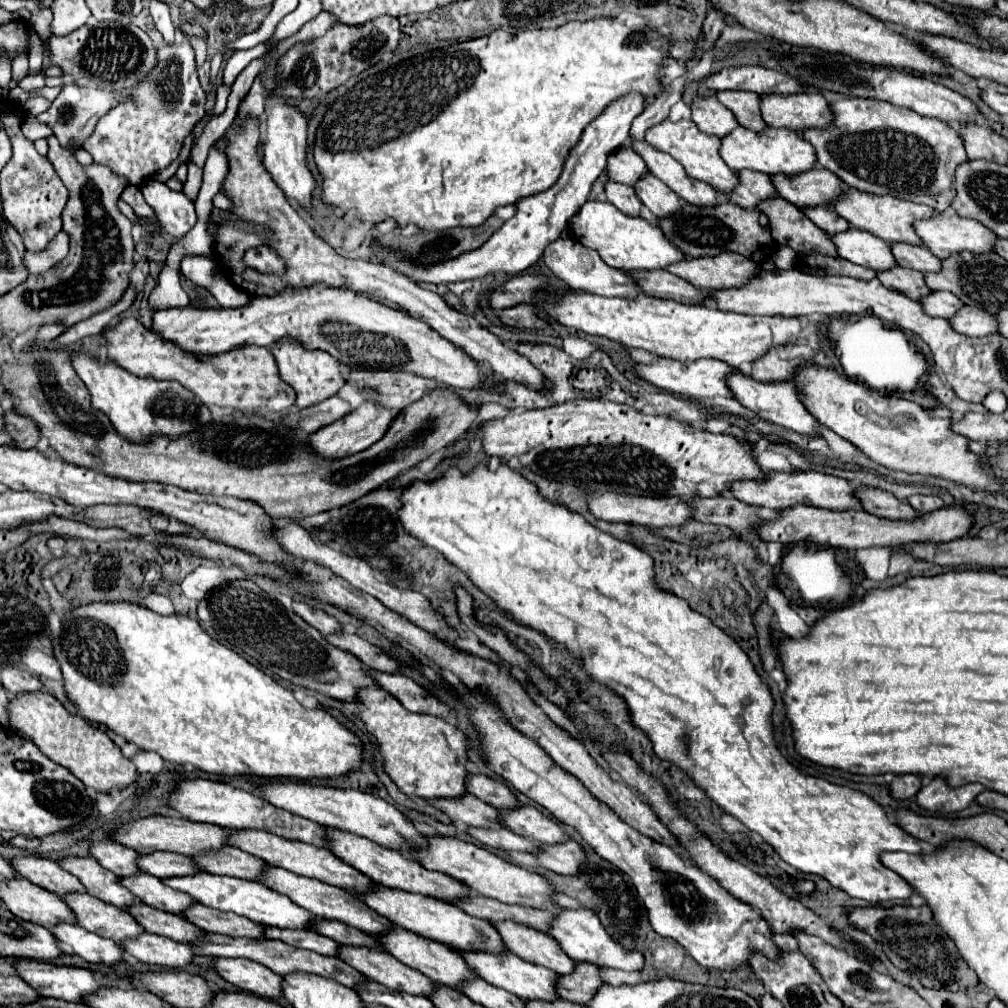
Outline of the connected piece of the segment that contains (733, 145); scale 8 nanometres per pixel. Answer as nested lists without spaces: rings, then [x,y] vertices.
[[[739,126],[739,128],[735,128],[735,132],[725,136],[721,142],[723,142],[721,144],[721,158],[735,172],[747,168],[747,170],[765,172],[769,176],[773,176],[773,174],[795,176],[795,174],[809,172],[817,164],[815,148],[793,130],[765,128],[763,132],[753,132],[753,130],[747,130],[747,128]]]

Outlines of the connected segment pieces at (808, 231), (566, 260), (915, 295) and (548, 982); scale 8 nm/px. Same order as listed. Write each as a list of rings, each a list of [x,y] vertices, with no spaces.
[[[771,198],[761,204],[761,210],[769,216],[771,232],[777,244],[791,246],[799,256],[805,256],[809,252],[831,258],[839,256],[831,236],[807,220],[805,212],[799,206],[783,198]]]
[[[559,238],[553,244],[549,244],[543,252],[545,264],[551,268],[551,272],[561,278],[569,288],[591,292],[599,296],[617,296],[617,298],[637,298],[643,294],[641,286],[629,276],[629,272],[621,272],[619,268],[613,268],[601,260],[601,256],[589,248],[585,248],[575,238]]]
[[[897,266],[889,272],[879,272],[877,278],[889,290],[897,290],[897,292],[909,296],[911,300],[921,300],[931,294],[931,288],[925,284],[923,274],[915,272],[915,270],[907,270],[907,268]]]
[[[463,952],[463,958],[469,962],[471,968],[477,970],[477,974],[497,986],[503,988],[515,996],[519,996],[521,1000],[559,1000],[557,994],[557,982],[559,982],[559,974],[557,972],[549,972],[543,966],[535,966],[531,962],[521,960],[515,954],[509,956],[489,956],[489,954],[473,954],[473,952]]]

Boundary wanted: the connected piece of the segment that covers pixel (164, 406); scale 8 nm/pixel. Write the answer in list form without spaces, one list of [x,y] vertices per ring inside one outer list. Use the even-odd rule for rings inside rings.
[[[73,354],[73,368],[77,376],[85,382],[93,408],[101,410],[109,416],[113,428],[133,444],[147,444],[157,436],[167,436],[171,440],[193,432],[197,426],[203,428],[213,422],[211,412],[205,404],[199,404],[193,392],[181,388],[181,384],[161,382],[161,380],[145,380],[137,378],[115,364],[101,366],[95,358],[85,354]]]

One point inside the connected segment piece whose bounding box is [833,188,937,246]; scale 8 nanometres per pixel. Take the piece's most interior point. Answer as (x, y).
(892, 220)

